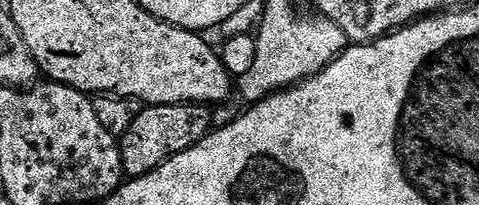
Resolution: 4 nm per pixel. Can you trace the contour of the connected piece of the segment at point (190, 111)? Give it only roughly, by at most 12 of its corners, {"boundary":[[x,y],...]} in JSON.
{"boundary":[[205,104],[138,109],[120,135],[129,178],[147,176],[214,129]]}

